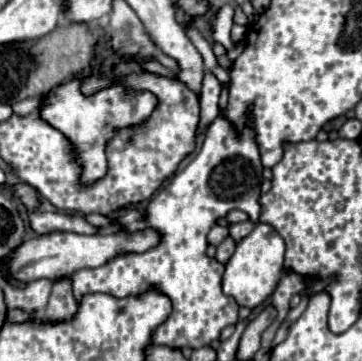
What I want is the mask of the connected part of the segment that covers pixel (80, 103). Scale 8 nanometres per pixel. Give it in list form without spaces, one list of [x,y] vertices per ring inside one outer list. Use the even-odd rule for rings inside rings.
[[[67,81],[51,91],[47,101],[41,105],[41,117],[57,127],[61,133],[65,133],[71,143],[75,145],[75,151],[85,167],[83,177],[85,183],[93,183],[101,179],[107,171],[107,161],[105,161],[105,141],[113,137],[113,131],[117,127],[127,127],[127,125],[137,125],[145,121],[151,111],[157,105],[155,95],[151,93],[127,93],[121,85],[113,85],[105,91],[99,91],[93,97],[83,97],[79,91],[81,81]]]

